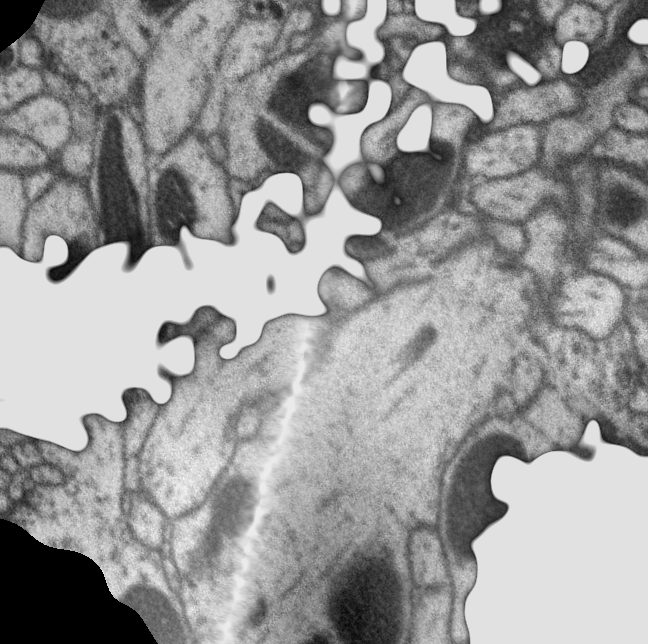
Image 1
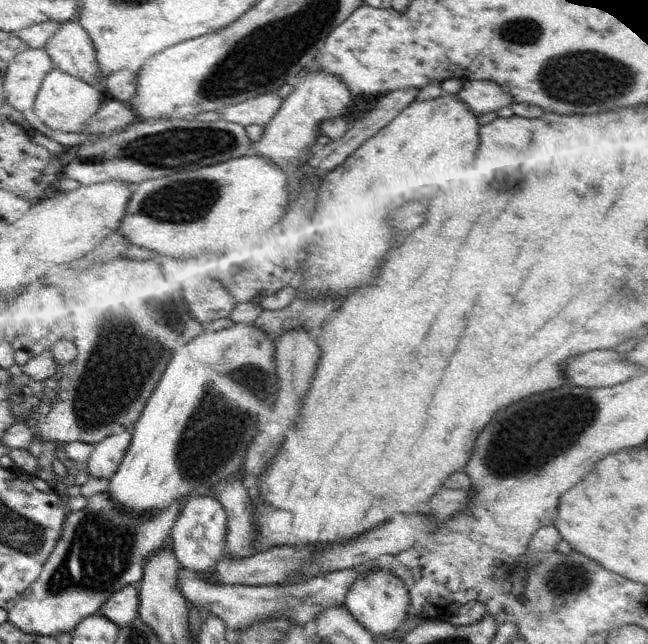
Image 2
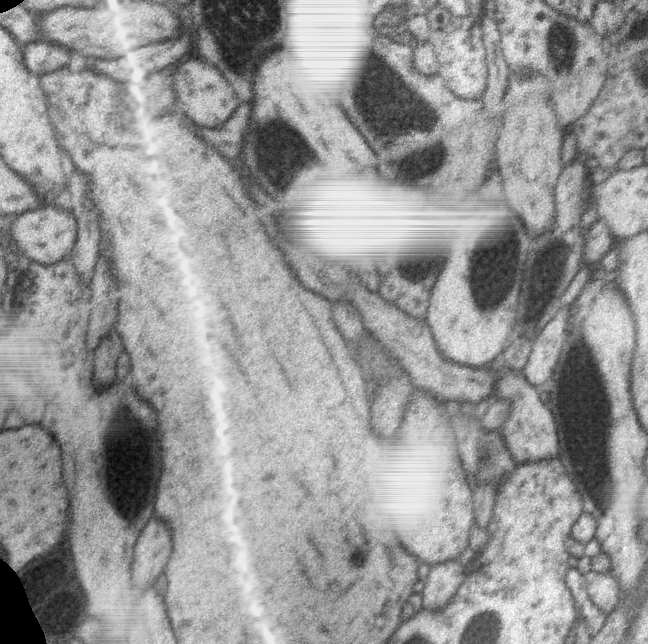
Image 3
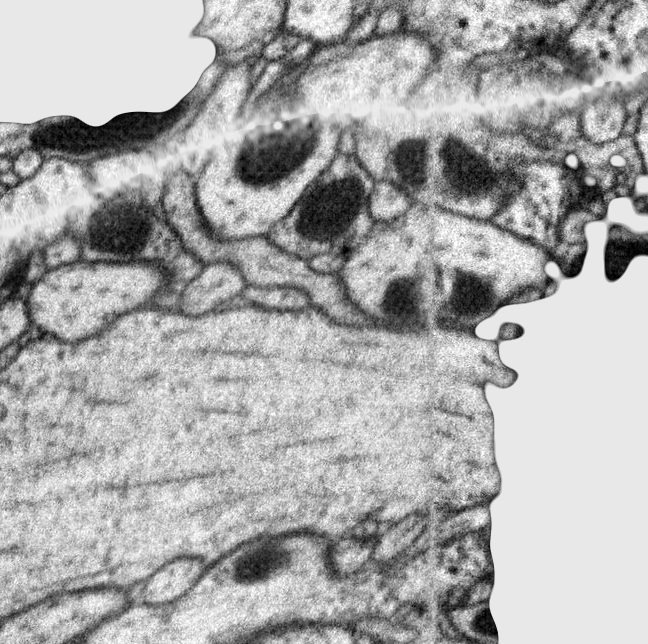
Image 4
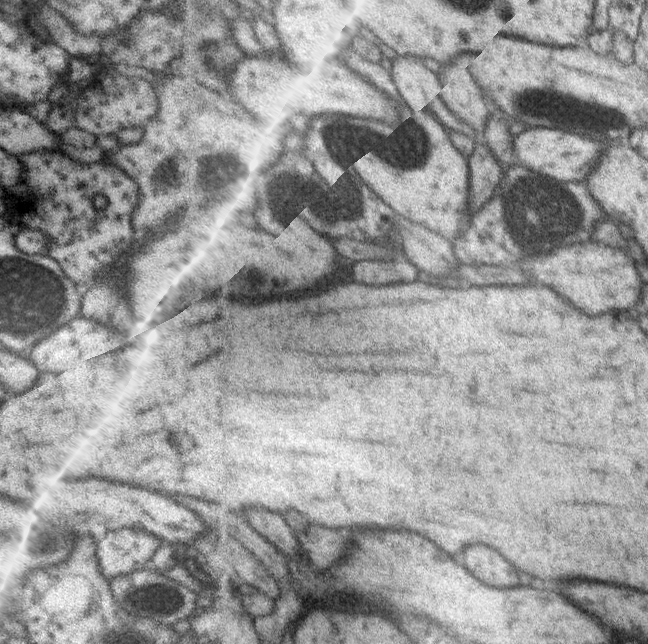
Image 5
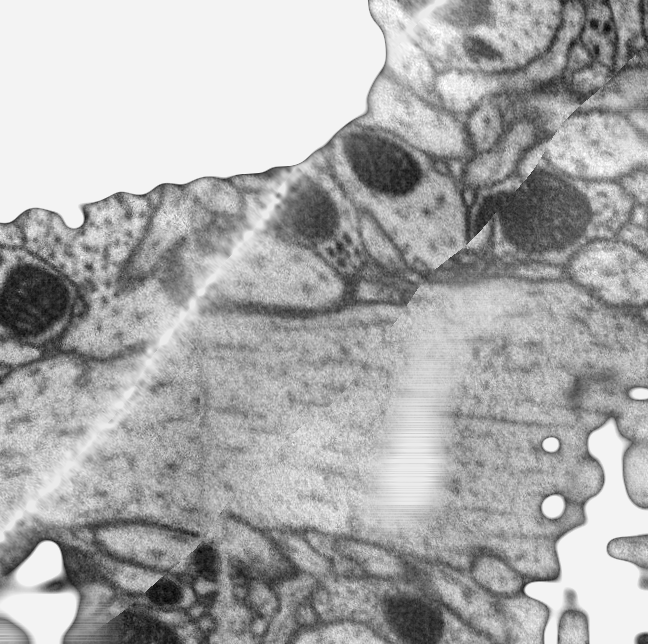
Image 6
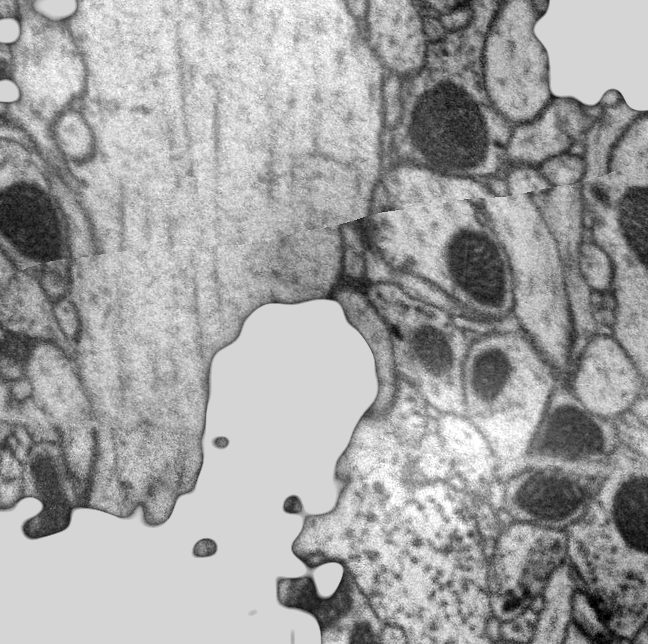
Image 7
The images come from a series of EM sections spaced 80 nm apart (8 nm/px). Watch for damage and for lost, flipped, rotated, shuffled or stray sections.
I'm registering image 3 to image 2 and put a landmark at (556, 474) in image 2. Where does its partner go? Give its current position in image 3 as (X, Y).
(84, 451)

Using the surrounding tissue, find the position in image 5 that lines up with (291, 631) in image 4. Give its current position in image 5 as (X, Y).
(365, 611)

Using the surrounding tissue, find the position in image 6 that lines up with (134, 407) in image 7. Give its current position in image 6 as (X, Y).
(221, 495)

